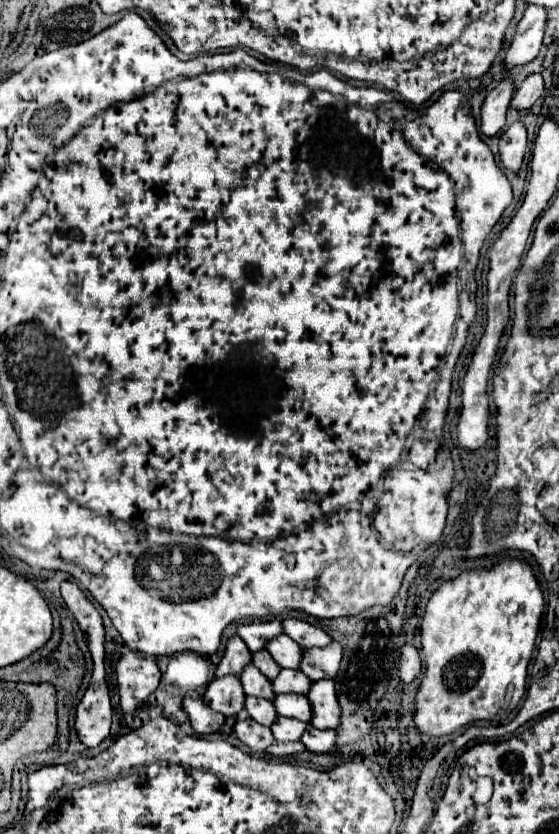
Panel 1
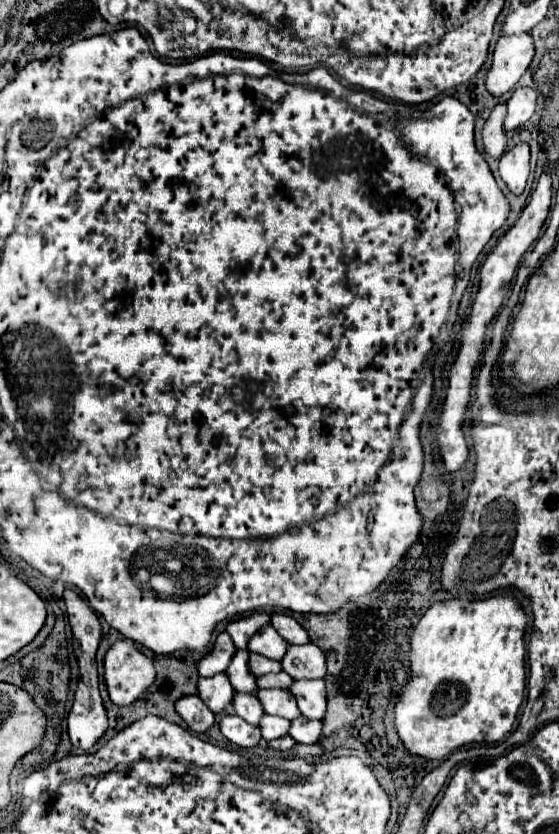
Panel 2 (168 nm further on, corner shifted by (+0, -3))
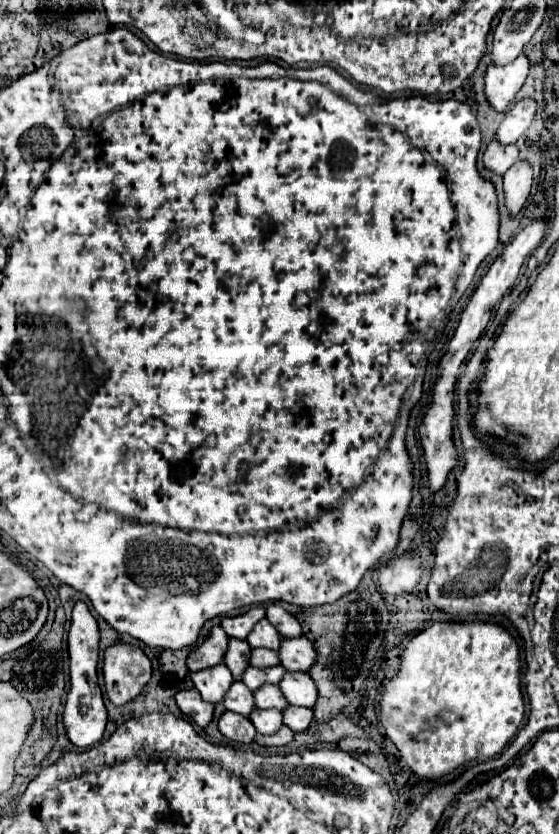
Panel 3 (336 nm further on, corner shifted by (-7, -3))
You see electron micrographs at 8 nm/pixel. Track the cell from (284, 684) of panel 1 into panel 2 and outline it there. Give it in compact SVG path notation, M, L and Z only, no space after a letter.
M284 670L278 674L264 674L264 676L256 678L258 688L286 688L286 686L290 686L290 682L292 682L292 678Z

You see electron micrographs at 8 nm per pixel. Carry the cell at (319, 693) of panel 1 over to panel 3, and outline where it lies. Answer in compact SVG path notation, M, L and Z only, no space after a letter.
M287 672L279 684L285 698L293 706L313 708L317 704L317 686L307 672Z

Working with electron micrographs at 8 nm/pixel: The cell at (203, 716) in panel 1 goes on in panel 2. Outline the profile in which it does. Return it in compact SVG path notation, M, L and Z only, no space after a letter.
M192 694L176 700L176 712L192 732L206 732L214 724L214 714L206 710L204 702Z

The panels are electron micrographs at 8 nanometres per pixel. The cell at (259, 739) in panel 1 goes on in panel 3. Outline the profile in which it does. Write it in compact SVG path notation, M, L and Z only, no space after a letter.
M225 712L219 718L219 730L223 736L235 740L235 742L253 742L253 738L257 736L255 726L249 722L249 718L241 716L241 714L233 714L233 712Z

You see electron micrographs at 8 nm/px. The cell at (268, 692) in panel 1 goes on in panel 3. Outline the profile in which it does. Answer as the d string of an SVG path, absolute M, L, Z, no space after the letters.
M237 638L229 640L229 650L225 654L225 664L227 664L227 668L231 670L231 674L237 682L241 680L241 674L245 672L245 666L249 666L249 654L251 654L251 648L245 640L237 640Z

